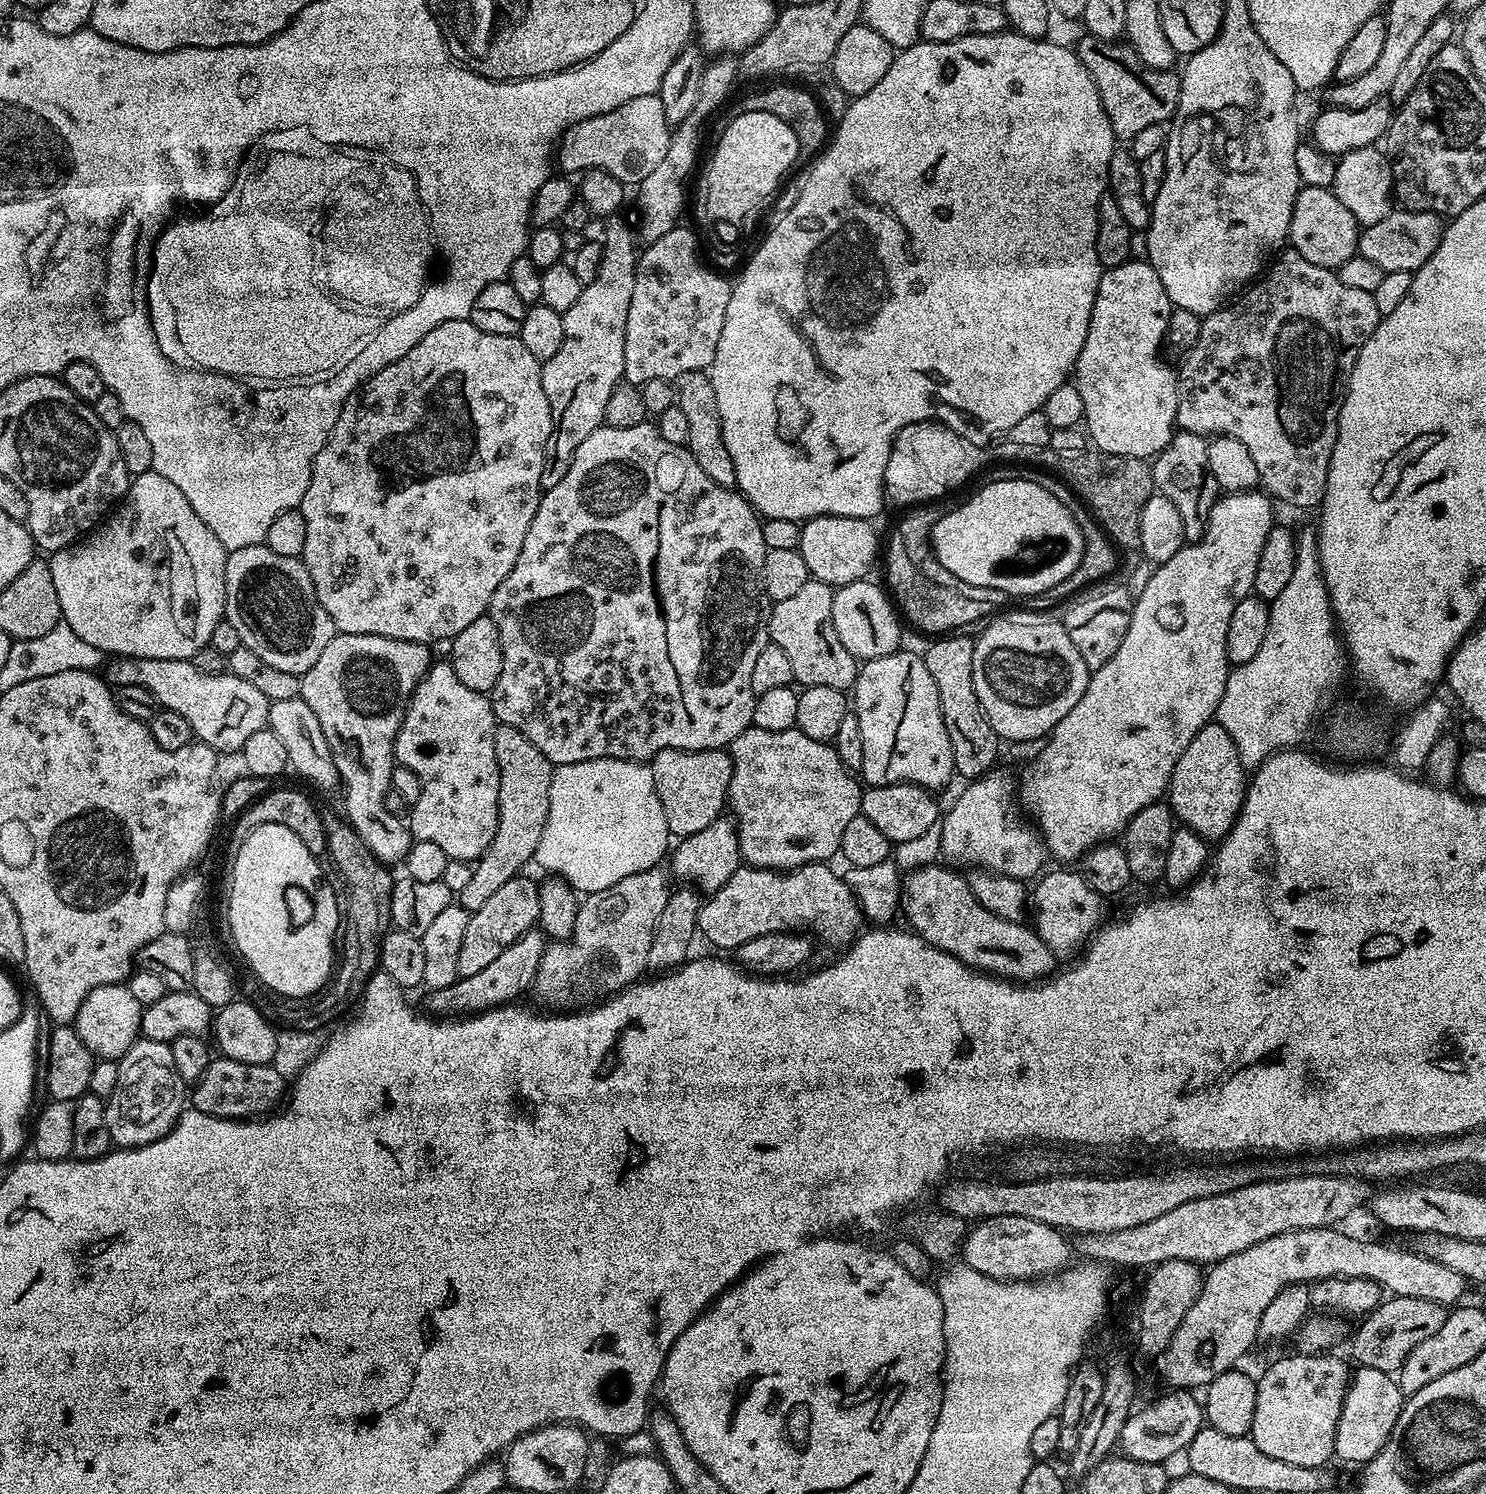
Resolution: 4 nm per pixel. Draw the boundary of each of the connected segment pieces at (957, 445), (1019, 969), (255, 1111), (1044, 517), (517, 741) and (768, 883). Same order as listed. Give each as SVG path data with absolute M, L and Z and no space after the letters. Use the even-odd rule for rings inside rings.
M939 421L911 423L902 427L893 440L890 456L884 467L884 490L887 499L903 506L918 506L943 499L944 495L960 487L976 470L980 469L987 452L981 445L970 442L963 433L956 432Z
M928 864L925 868L916 868L905 875L900 890L900 907L902 916L908 919L907 927L921 936L926 943L958 958L968 968L977 972L987 972L990 976L998 976L1001 980L1013 982L1039 982L1051 977L1057 971L1056 954L1038 938L1035 928L1024 922L1007 920L982 906L978 898L974 898L974 890L970 890L967 879L959 876L959 871L940 864Z
M223 1058L209 1059L206 1070L202 1070L190 1088L190 1104L195 1111L227 1120L259 1118L271 1113L285 1096L284 1076L276 1066L247 1064Z
M993 479L992 484L980 488L965 504L957 508L949 507L944 515L936 521L932 528L932 554L950 574L960 578L972 586L994 587L999 591L1006 591L1009 597L1036 596L1039 592L1059 589L1062 578L1070 578L1074 570L1082 562L1084 553L1084 539L1082 530L1078 530L1078 522L1046 490L1039 479L1010 480Z
M497 723L494 730L494 758L498 762L498 826L496 837L490 842L479 860L475 861L472 877L458 893L458 902L469 914L482 910L482 906L510 878L521 875L535 857L538 842L542 842L542 830L546 826L546 814L550 810L550 782L553 764L546 754L526 738L514 726Z
M827 863L804 864L801 868L793 868L787 874L771 868L753 868L742 866L734 874L730 874L730 882L717 892L711 893L701 903L696 926L701 937L705 936L716 948L735 950L750 938L758 938L775 932L794 932L807 930L813 937L825 940L828 944L847 946L862 928L862 913L854 894L848 889L848 881Z

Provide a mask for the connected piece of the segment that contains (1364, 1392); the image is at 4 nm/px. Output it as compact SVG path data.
M1357 1367L1348 1381L1348 1393L1342 1402L1342 1414L1338 1418L1334 1438L1334 1456L1338 1461L1363 1466L1386 1446L1386 1438L1398 1422L1398 1414L1404 1408L1405 1397L1400 1393L1399 1383L1389 1373Z

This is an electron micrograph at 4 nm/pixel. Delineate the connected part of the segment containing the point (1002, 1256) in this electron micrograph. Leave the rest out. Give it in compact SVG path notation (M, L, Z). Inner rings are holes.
M1018 1216L986 1217L975 1221L967 1229L962 1245L962 1260L965 1265L978 1274L986 1274L995 1280L1027 1280L1029 1282L1037 1278L1051 1278L1057 1273L1069 1267L1074 1256L1073 1249L1064 1241L1065 1233L1061 1229L1034 1221L1033 1218Z

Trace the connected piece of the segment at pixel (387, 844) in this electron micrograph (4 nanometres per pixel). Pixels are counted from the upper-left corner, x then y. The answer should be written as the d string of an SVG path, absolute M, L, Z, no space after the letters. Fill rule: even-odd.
M341 632L333 636L332 641L326 646L326 650L322 650L318 662L314 662L314 666L310 666L310 670L306 670L300 677L300 699L306 702L306 706L310 706L310 710L314 710L314 715L318 718L318 726L322 726L322 734L326 734L326 742L332 751L334 758L334 766L336 773L340 775L340 784L344 788L344 812L349 824L358 834L358 838L362 838L362 842L366 842L366 846L370 850L370 854L374 854L383 864L389 866L399 865L407 856L408 851L412 849L414 837L406 827L405 821L398 816L392 816L390 810L386 810L384 799L389 788L392 787L392 769L394 767L394 753L396 751L396 734L400 729L400 723L404 720L404 709L408 707L408 699L414 694L414 690L418 686L418 682L424 679L428 669L434 663L434 657L431 656L429 645L419 644L413 640L399 640L398 638L382 638L374 634L346 634Z

